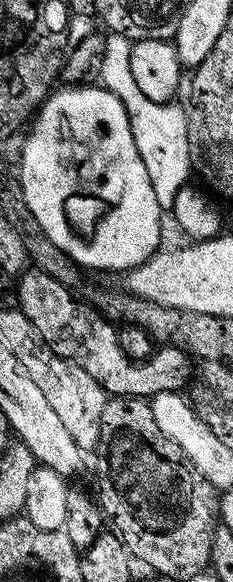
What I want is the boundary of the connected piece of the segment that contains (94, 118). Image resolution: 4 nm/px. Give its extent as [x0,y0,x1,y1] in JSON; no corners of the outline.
[18,84,162,271]

